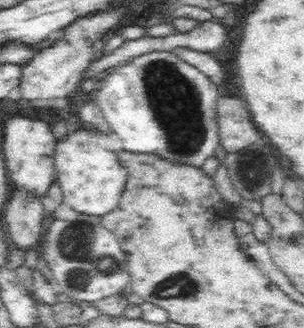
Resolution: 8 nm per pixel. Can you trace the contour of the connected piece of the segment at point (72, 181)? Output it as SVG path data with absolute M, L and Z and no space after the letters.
M79 129L56 143L56 181L63 191L64 203L79 214L103 217L119 206L129 180L127 170L117 160L117 153L103 149L97 141L97 132Z

